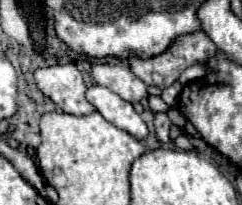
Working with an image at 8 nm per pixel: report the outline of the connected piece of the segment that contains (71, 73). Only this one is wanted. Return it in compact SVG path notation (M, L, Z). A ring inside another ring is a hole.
M47 66L35 70L37 88L51 98L63 112L73 116L87 116L95 108L85 100L85 82L81 72L73 66Z

